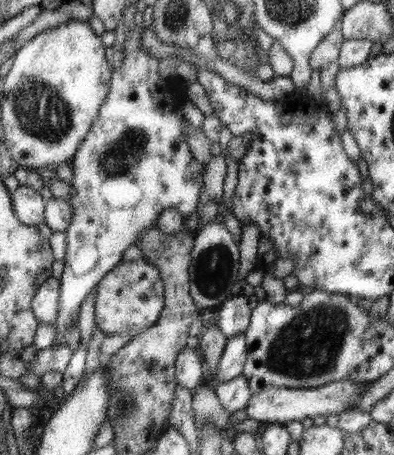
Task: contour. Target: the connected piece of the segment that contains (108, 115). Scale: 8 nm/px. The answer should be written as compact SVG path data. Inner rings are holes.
M134 24L127 33L127 37L124 42L123 49L123 60L122 65L114 70L112 79L109 85L109 98L106 99L104 105L101 107L101 113L98 115L97 122L94 123L93 129L86 135L85 142L78 147L78 151L74 154L74 159L72 161L72 181L69 181L69 185L73 192L71 193L71 198L69 199L72 208L72 219L71 224L65 229L66 231L66 254L63 259L64 269L59 277L60 280L60 291L59 291L59 312L58 317L55 321L55 341L54 346L64 342L64 334L66 329L71 326L71 323L77 313L80 311L80 306L84 303L84 299L90 295L90 291L98 285L98 282L109 273L110 270L114 269L123 259L124 251L126 251L131 245L138 243L138 238L146 232L146 230L152 230L156 227L159 215L163 213L169 207L173 207L180 215L184 217L190 217L194 211L196 211L196 205L198 199L201 199L203 182L202 182L202 172L204 172L204 165L200 161L196 161L190 153L190 147L186 143L186 135L184 135L184 129L186 125L182 123L184 121L184 113L182 113L182 104L187 100L187 87L180 78L166 78L162 77L158 70L160 69L162 59L157 59L155 56L150 55L150 53L144 51L140 46L140 37L142 37L142 28Z

